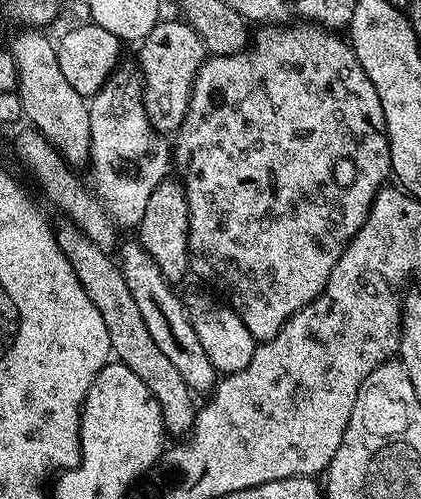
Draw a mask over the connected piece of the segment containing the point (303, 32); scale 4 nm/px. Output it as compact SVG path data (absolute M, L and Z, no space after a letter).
M309 21L297 24L298 27L262 26L258 30L261 32L252 36L248 49L236 51L233 55L210 54L197 70L191 89L191 101L187 105L187 117L181 128L175 132L174 139L177 140L172 140L171 143L172 166L185 170L183 186L189 210L190 272L209 283L218 283L229 294L228 306L239 313L243 325L251 329L254 339L258 341L276 337L279 329L283 329L283 325L292 315L315 301L315 297L319 297L319 293L325 290L331 277L331 269L335 269L339 257L343 257L347 245L355 237L355 233L359 233L363 221L367 221L373 199L386 186L391 175L391 149L383 105L379 105L379 93L375 93L375 85L371 85L367 73L363 73L363 65L359 65L353 46L349 44L348 38L342 37L336 30L329 30Z

